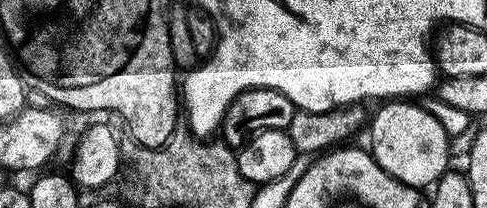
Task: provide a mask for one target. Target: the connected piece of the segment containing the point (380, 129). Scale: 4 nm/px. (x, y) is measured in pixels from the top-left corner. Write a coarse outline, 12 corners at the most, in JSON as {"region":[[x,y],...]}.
{"region":[[412,99],[370,117],[374,160],[394,179],[435,186],[448,133]]}

